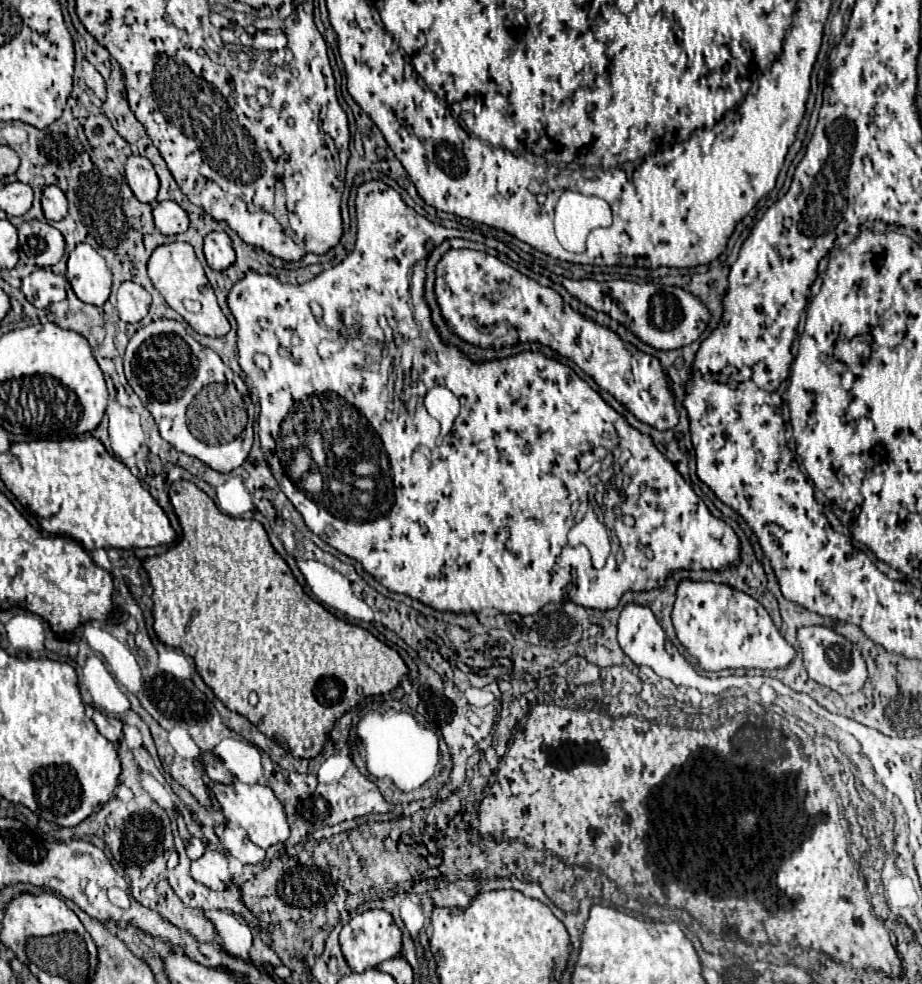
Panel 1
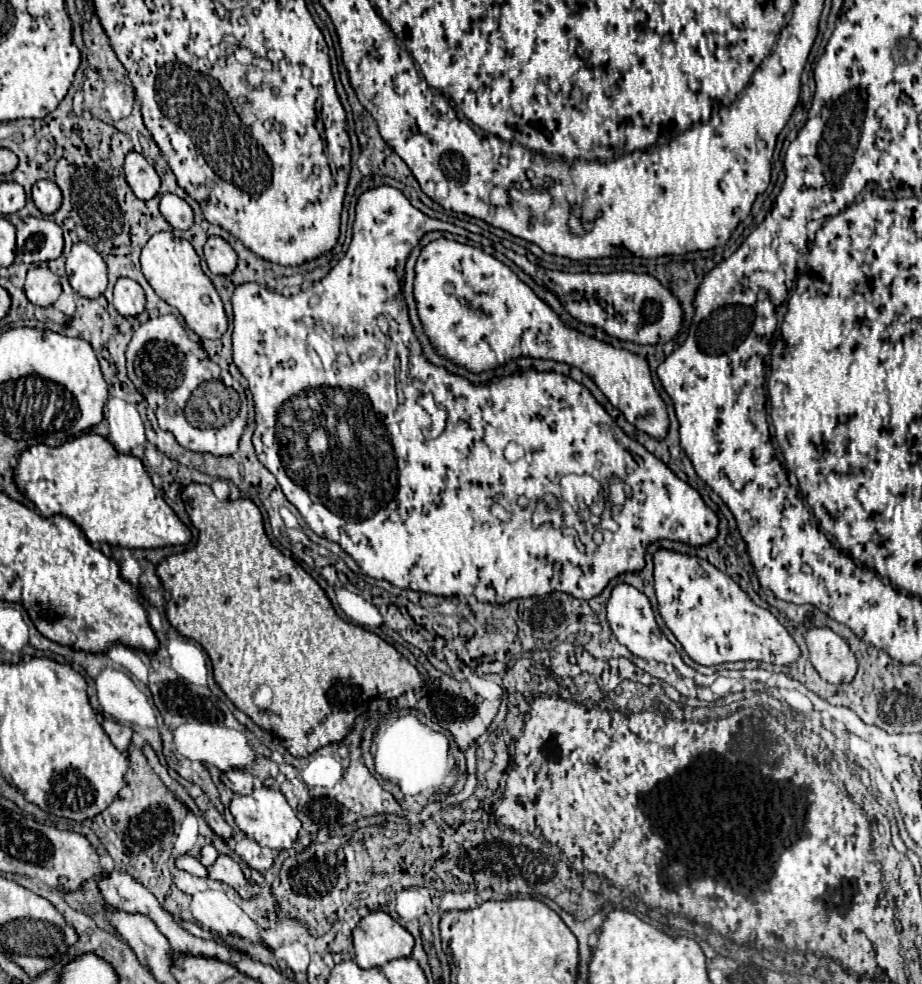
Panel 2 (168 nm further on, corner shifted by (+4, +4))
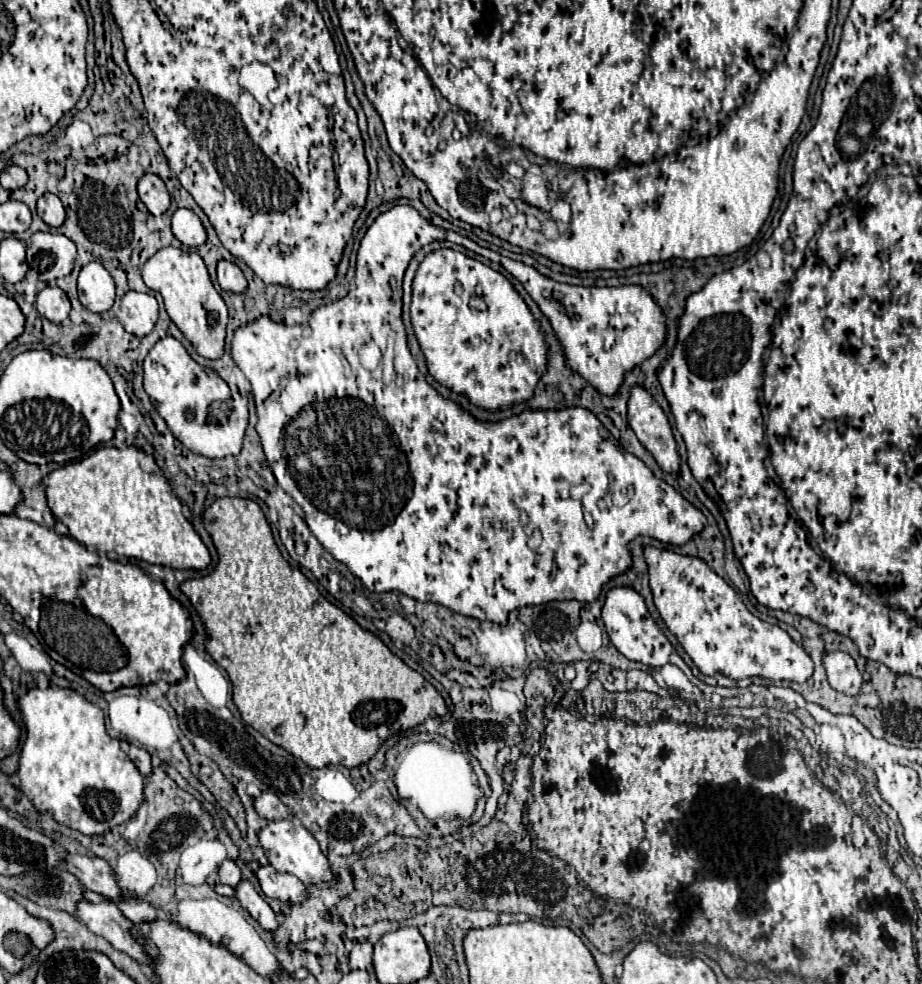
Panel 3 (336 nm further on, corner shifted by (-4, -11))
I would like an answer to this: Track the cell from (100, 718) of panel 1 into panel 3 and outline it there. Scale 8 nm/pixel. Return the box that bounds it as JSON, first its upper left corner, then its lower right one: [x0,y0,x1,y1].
[128,745,152,779]

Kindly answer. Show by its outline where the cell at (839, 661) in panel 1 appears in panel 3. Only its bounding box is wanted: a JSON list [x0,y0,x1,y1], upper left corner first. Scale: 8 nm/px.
[824,651,862,695]

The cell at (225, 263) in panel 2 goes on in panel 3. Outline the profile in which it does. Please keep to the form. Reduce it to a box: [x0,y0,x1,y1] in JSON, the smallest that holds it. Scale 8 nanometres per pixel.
[218,261,246,293]

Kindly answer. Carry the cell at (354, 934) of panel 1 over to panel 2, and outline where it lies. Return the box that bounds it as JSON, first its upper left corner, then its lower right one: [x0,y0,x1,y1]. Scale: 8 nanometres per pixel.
[352,912,414,968]

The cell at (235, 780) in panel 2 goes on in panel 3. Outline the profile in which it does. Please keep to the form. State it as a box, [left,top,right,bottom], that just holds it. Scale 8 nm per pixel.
[254,791,292,821]

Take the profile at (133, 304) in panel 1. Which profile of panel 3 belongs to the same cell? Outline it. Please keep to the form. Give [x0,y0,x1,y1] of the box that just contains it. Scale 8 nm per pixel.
[118,291,158,337]

